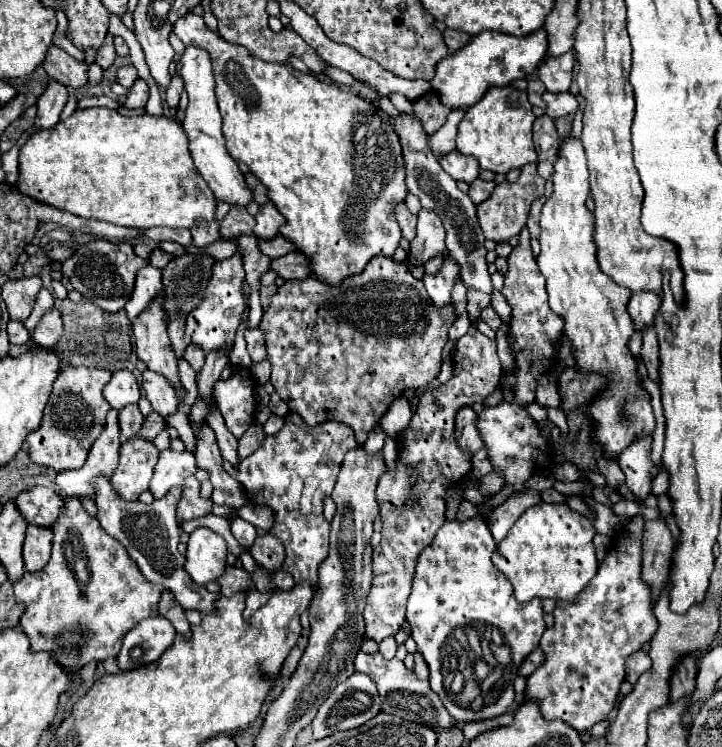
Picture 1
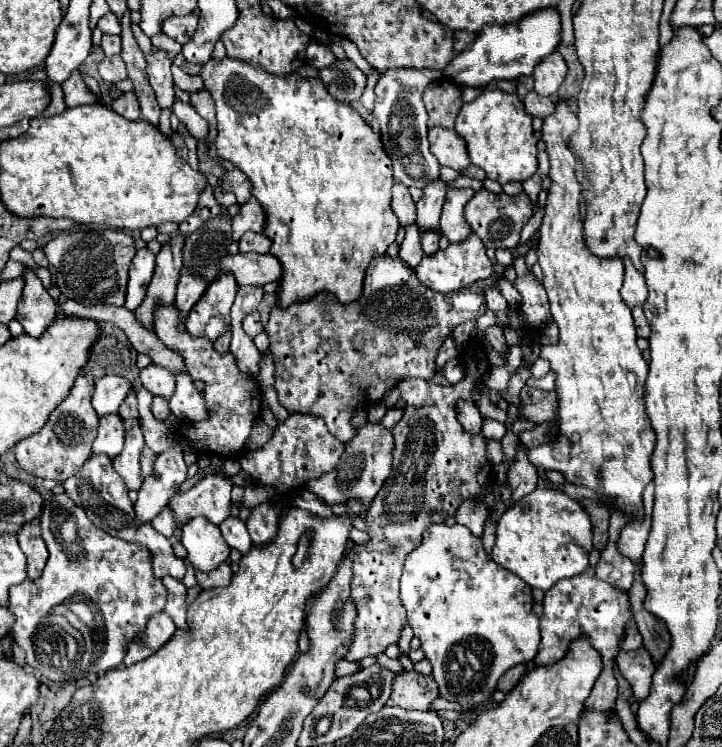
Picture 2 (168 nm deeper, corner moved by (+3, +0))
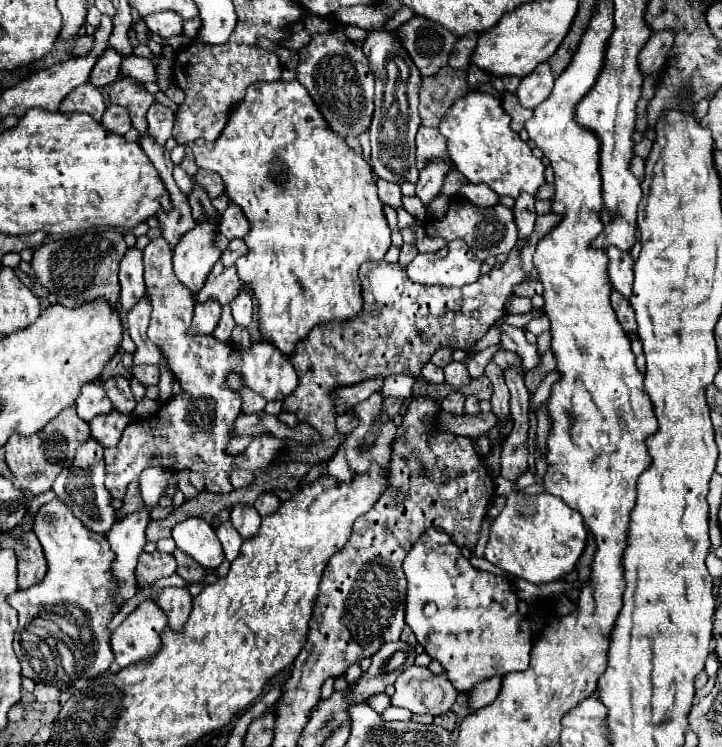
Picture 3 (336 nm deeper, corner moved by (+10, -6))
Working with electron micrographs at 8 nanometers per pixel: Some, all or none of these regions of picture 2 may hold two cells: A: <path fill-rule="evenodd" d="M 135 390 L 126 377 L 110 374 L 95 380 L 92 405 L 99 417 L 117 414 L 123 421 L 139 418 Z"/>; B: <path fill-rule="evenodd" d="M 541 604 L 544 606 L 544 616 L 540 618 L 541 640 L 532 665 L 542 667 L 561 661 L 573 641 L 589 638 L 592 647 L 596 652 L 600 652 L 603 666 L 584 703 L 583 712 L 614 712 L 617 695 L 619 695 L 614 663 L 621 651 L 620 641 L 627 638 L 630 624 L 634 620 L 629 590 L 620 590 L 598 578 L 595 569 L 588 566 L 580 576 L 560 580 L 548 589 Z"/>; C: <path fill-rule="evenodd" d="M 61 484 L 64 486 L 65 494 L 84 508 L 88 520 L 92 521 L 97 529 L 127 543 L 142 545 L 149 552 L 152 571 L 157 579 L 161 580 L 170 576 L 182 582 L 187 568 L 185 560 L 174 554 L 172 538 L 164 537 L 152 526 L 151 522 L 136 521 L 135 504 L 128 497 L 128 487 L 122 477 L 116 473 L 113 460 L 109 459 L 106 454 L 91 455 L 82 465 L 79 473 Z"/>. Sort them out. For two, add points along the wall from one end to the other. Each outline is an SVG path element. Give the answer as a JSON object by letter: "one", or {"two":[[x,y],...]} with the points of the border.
{"A":{"two":[[134,392],[118,407],[117,414]]},"B":"one","C":"one"}

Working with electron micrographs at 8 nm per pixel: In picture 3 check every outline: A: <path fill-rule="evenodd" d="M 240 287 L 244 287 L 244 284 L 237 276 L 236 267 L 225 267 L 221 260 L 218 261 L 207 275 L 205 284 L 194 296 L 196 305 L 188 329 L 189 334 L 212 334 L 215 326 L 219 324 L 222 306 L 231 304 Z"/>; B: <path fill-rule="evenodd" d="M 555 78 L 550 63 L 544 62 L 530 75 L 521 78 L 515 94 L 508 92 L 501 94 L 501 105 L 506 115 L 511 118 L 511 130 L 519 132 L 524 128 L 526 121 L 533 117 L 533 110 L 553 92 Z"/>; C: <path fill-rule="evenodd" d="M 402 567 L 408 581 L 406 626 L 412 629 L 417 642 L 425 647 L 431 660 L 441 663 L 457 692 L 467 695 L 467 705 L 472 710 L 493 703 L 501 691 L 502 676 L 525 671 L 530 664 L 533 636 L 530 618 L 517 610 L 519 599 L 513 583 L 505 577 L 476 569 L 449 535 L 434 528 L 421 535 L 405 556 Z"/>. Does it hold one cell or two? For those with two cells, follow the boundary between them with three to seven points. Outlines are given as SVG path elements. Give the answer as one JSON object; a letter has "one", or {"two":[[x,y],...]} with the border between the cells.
{"A":{"two":[[196,302],[205,302],[209,298],[213,298],[221,306]]},"B":{"two":[[514,94],[520,104],[534,109]]},"C":{"two":[[501,676],[494,675],[484,678],[465,693]]}}

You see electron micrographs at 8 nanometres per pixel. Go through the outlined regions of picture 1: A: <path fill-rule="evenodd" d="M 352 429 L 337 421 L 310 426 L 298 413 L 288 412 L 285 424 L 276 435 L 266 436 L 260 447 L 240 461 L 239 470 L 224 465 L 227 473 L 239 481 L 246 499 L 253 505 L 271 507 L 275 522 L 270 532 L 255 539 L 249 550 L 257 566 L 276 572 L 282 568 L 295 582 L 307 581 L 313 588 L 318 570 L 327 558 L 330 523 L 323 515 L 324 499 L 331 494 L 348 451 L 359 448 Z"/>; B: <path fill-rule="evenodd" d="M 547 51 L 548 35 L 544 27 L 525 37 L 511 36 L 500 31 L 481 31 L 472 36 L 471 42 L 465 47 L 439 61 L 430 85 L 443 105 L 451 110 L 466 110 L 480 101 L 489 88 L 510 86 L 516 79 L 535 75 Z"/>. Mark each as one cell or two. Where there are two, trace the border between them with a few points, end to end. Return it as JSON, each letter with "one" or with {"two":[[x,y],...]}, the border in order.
{"A":{"two":[[270,532],[282,543],[284,549],[282,567]]},"B":"one"}

